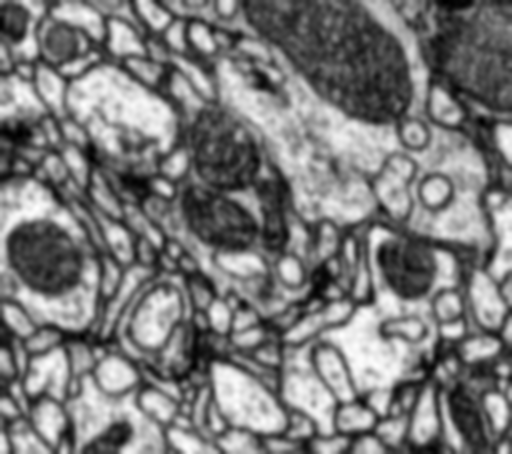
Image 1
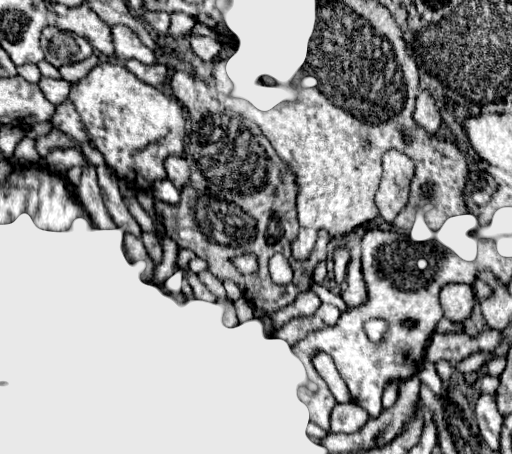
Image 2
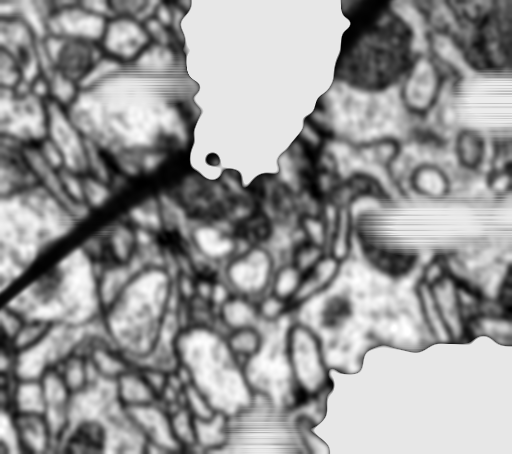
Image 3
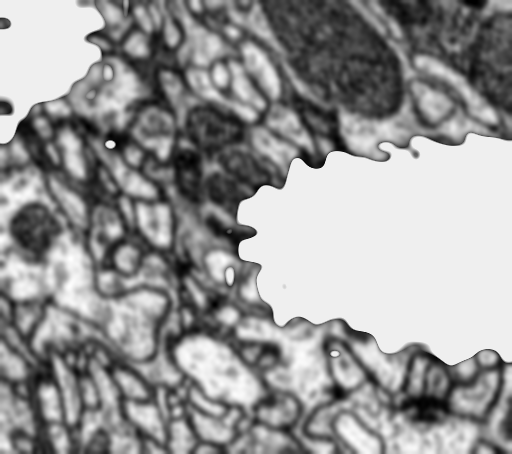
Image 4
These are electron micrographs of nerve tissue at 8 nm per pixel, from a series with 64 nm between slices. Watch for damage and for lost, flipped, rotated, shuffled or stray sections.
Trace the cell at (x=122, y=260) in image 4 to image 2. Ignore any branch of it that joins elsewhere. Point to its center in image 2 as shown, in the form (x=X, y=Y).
(x=153, y=240)

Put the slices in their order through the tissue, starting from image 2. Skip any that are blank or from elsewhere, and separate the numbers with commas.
2, 1, 3, 4

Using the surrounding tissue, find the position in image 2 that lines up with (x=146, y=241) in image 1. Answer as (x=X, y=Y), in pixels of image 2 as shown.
(x=152, y=243)

